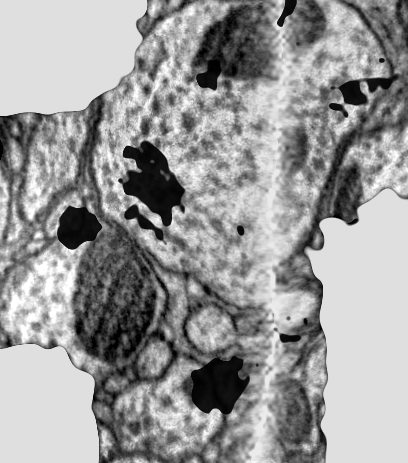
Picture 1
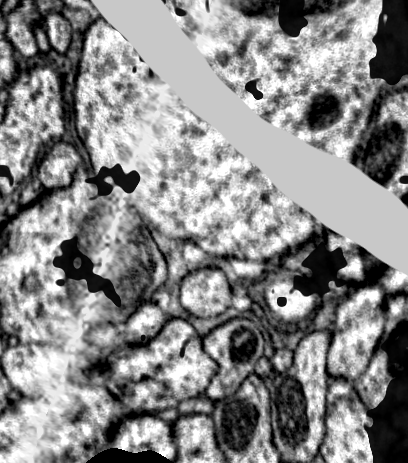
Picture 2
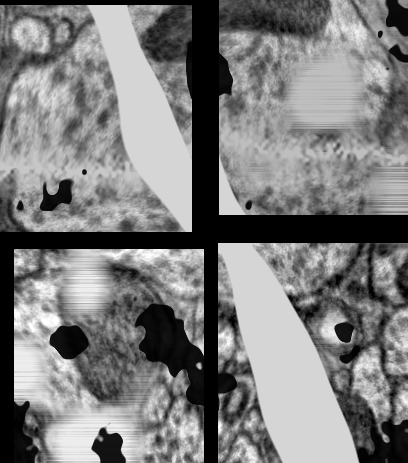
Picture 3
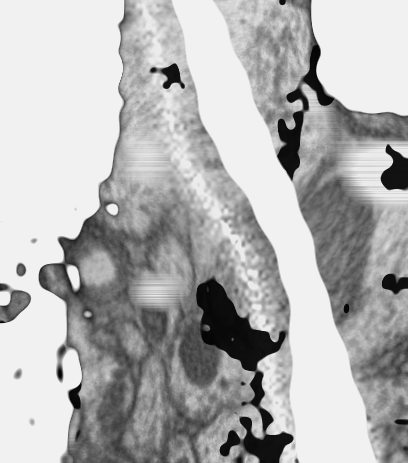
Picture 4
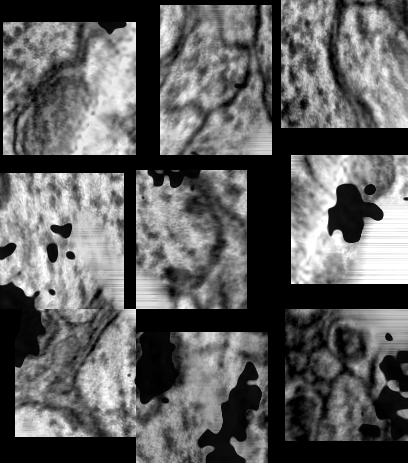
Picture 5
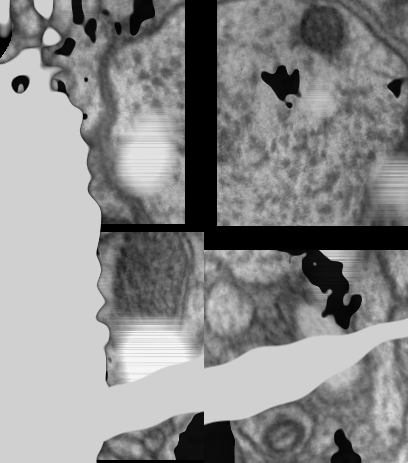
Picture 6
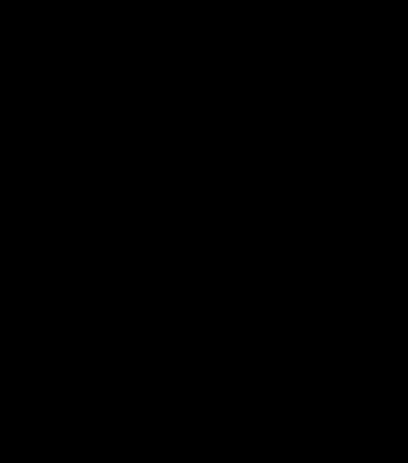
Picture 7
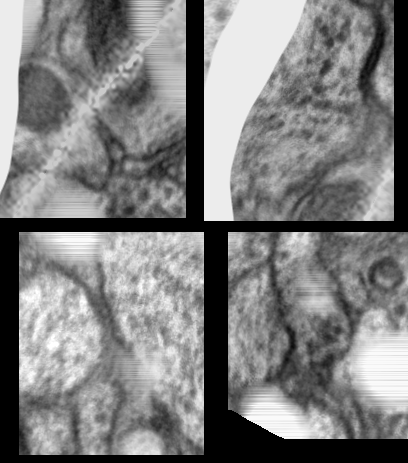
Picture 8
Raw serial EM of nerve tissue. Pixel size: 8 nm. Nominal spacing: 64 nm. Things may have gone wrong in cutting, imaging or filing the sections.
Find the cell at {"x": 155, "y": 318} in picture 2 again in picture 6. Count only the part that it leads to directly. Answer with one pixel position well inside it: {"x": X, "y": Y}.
{"x": 196, "y": 309}

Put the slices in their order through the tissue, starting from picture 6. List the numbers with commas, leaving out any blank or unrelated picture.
6, 8, 4, 5, 1, 3, 2

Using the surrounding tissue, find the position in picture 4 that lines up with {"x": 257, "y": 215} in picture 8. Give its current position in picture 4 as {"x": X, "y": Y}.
{"x": 188, "y": 224}

